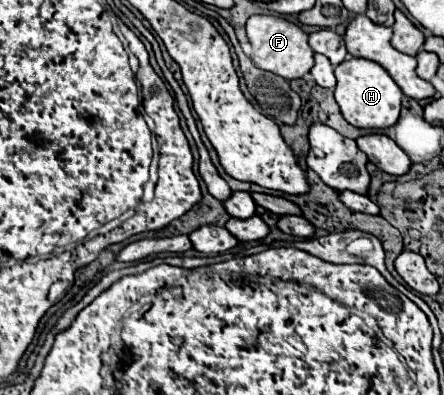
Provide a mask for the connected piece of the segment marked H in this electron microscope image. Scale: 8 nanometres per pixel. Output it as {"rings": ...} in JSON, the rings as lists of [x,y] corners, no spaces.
{"rings":[[[349,58],[335,68],[337,86],[335,100],[345,116],[345,120],[357,128],[389,128],[397,122],[401,110],[401,88],[385,72],[385,68],[367,58]]]}

